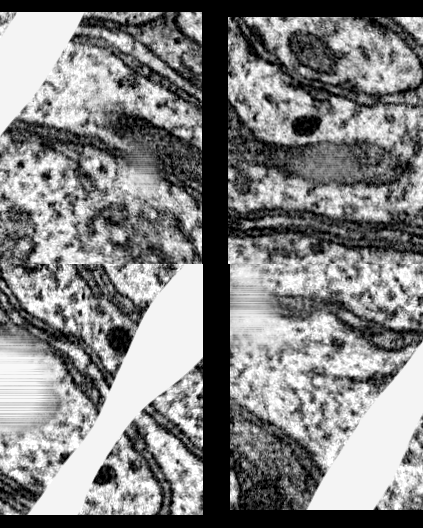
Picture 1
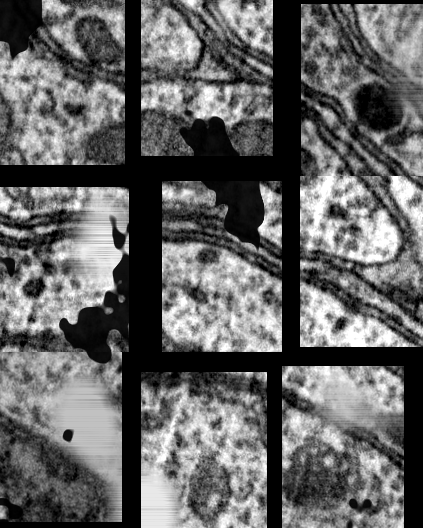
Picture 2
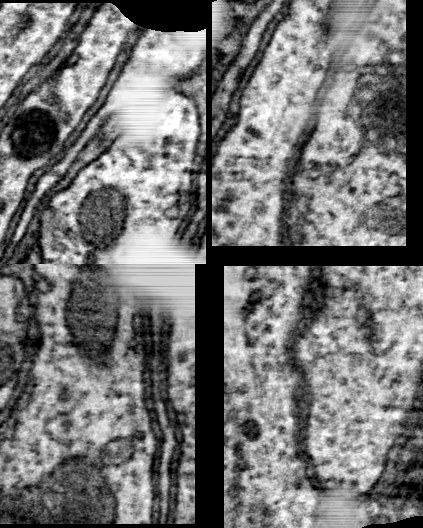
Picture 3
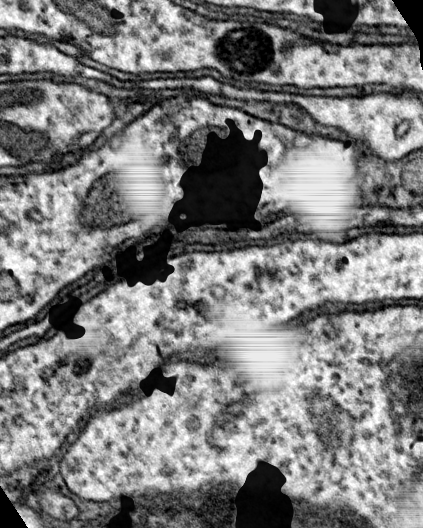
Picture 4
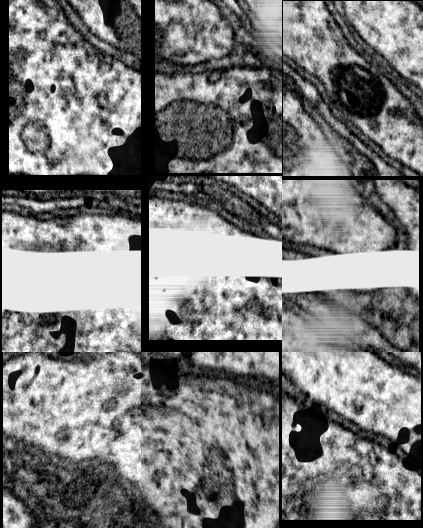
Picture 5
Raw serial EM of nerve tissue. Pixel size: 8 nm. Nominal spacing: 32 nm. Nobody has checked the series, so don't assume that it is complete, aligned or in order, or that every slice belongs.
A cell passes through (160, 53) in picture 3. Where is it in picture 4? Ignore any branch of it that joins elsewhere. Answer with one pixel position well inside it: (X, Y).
(392, 126)

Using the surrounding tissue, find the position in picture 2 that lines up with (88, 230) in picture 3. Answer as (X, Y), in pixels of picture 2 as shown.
(249, 130)

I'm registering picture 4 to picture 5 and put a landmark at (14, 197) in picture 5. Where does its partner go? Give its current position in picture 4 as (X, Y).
(16, 333)

